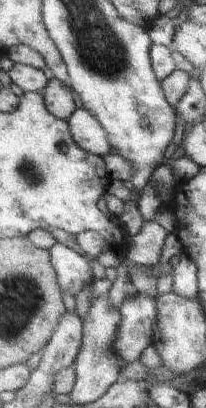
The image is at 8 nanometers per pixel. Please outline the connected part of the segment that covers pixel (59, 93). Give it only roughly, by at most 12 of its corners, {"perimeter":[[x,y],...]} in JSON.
{"perimeter":[[56,77],[42,94],[50,113],[68,121],[78,109],[72,87]]}

